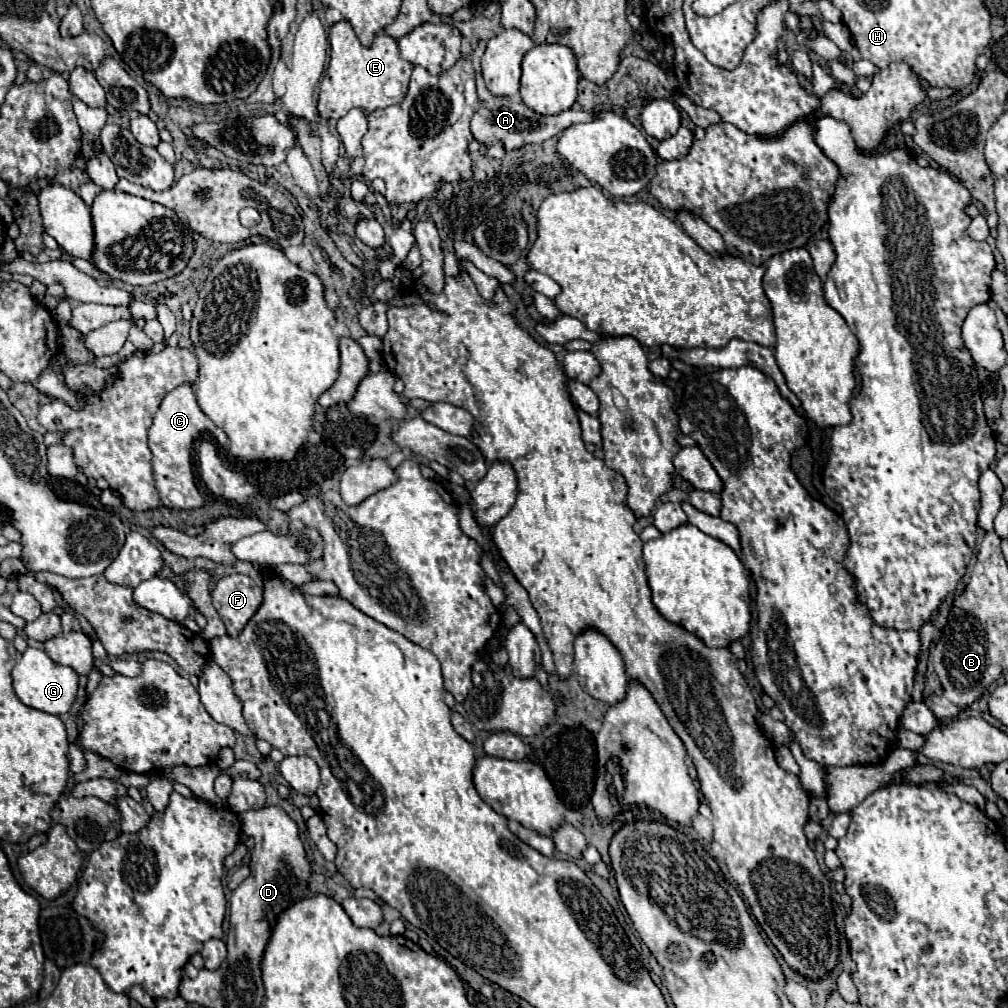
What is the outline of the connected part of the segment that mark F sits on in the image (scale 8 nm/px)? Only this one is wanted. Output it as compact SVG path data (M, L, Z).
M230 574L216 582L212 602L216 612L226 624L228 634L234 638L242 632L246 622L258 612L264 600L264 590L244 574Z

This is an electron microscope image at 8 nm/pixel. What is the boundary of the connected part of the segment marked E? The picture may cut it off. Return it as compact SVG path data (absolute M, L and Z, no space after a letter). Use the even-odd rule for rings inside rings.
M346 20L330 26L330 64L320 82L318 112L326 120L340 120L350 108L362 108L364 112L374 112L378 108L388 108L400 104L408 92L408 80L412 74L412 64L402 60L398 44L386 32L378 32L370 46L362 46L356 38L352 26Z

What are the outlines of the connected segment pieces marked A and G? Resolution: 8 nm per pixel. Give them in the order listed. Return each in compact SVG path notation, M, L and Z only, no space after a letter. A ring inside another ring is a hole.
M480 70L478 72L478 98L480 98L480 108L476 110L476 114L472 116L470 120L470 130L472 130L472 136L474 140L478 140L482 146L492 146L492 144L502 144L506 150L518 150L526 144L538 144L538 142L546 142L554 136L558 136L562 130L566 130L568 126L572 124L578 124L578 122L586 122L586 120L592 120L592 114L584 112L584 110L564 110L560 114L554 114L554 116L542 116L534 110L530 110L528 106L524 106L522 102L518 100L510 100L510 98L504 98L504 96L492 96L482 78L480 78Z
M28 648L22 654L20 662L12 670L12 680L14 680L16 696L26 706L48 712L48 714L56 714L56 716L66 714L70 710L70 706L76 700L76 692L78 692L78 674L68 666L60 666L52 662L48 654L38 648Z

